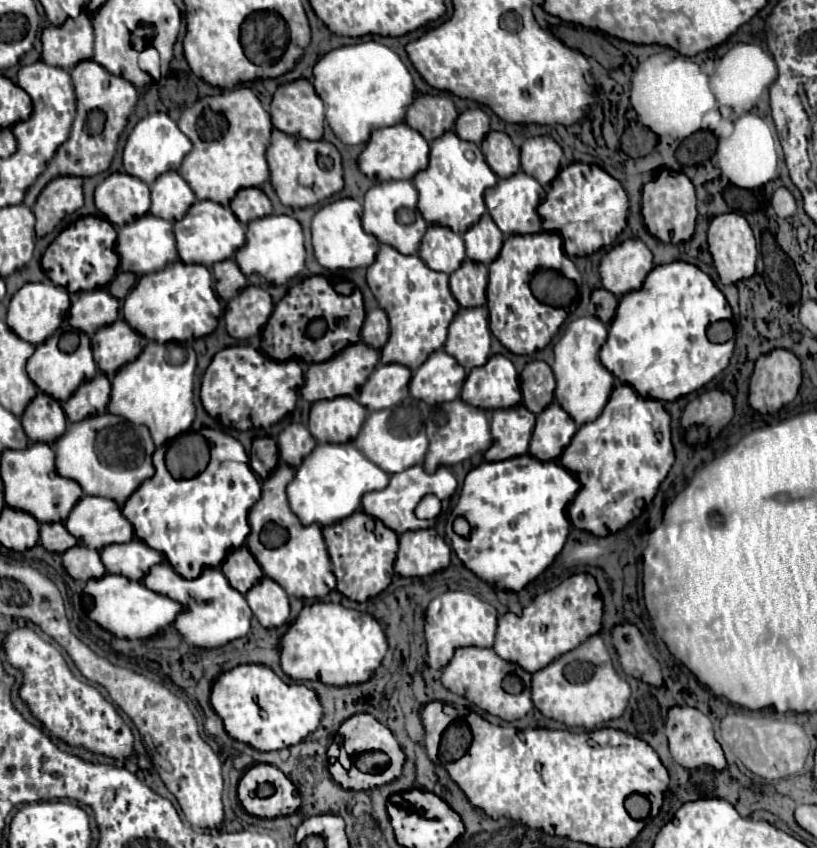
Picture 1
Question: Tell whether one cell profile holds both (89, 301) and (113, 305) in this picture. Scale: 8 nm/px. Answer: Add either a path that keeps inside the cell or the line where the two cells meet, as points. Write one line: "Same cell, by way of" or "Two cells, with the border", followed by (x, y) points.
Same cell, by way of (101, 296)

